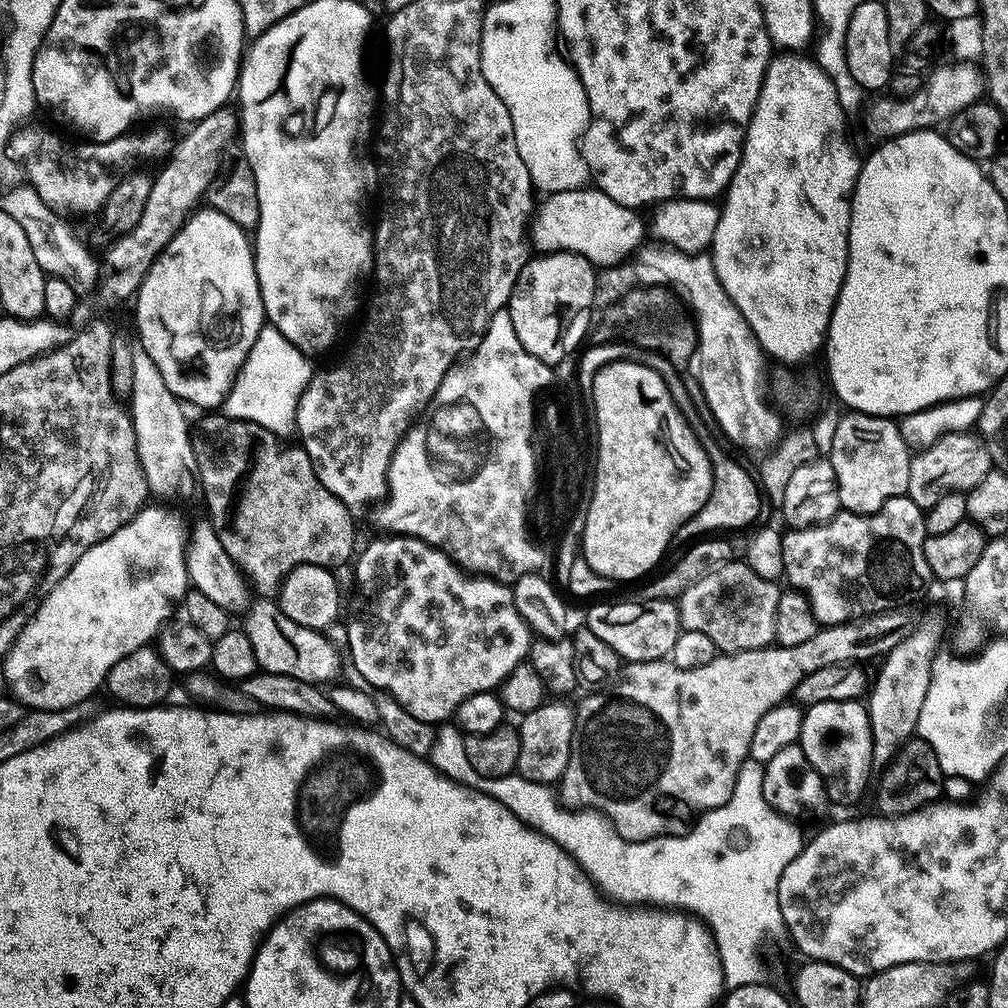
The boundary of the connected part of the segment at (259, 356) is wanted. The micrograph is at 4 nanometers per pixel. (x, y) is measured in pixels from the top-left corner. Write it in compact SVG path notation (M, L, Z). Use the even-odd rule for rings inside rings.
M266 326L258 334L248 357L245 358L240 371L236 373L232 388L229 389L228 396L222 405L223 411L231 420L249 420L270 430L275 436L288 438L289 435L291 437L296 431L296 411L300 396L306 390L308 383L312 381L314 368L313 365L308 365L308 360L309 357L299 352L278 329Z

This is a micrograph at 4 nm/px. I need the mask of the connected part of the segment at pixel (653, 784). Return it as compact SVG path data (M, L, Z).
M897 606L889 608L886 612L872 612L868 616L858 617L856 620L847 620L845 624L820 626L817 627L814 638L806 638L806 642L798 642L798 646L790 646L789 648L769 646L758 650L750 650L749 652L717 654L713 660L706 662L706 666L698 666L697 668L680 668L668 658L648 660L645 664L629 663L622 679L615 685L611 694L604 690L596 690L588 694L592 696L586 697L580 706L578 705L578 709L575 711L576 730L575 740L572 743L572 753L569 756L569 764L558 781L560 798L565 805L573 806L576 809L590 808L593 812L600 812L607 816L612 821L612 825L627 840L648 840L650 837L675 833L677 829L687 825L693 819L692 812L703 814L709 812L711 808L722 806L728 801L734 790L738 770L743 766L745 760L749 759L750 738L754 738L754 730L758 727L762 714L766 714L771 708L776 708L779 704L785 703L785 700L793 693L795 686L802 682L808 674L813 674L816 670L822 670L823 667L852 666L856 664L855 660L872 660L875 656L877 658L885 657L888 652L894 650L898 643L907 638L912 633L912 629L917 626L918 620L912 617L910 609L911 607L908 606Z

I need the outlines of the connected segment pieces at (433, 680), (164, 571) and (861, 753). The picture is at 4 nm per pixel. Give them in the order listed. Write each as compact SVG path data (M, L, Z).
M384 534L381 540L372 540L368 545L359 549L358 555L355 557L354 565L356 564L356 593L352 596L352 605L347 605L346 616L348 612L348 652L352 655L352 668L355 672L366 678L373 690L377 692L384 692L388 696L392 696L402 706L403 710L412 714L414 718L421 719L422 722L428 723L433 726L439 726L445 722L451 721L455 717L458 706L462 702L466 702L466 698L470 698L474 694L482 694L483 692L491 692L499 689L500 685L504 683L506 677L515 670L518 665L525 663L528 660L528 651L532 649L532 641L534 639L534 633L531 628L528 627L528 623L522 618L522 614L518 614L516 609L516 603L512 597L512 589L507 583L493 580L491 576L481 576L479 574L469 574L460 565L455 564L452 559L441 552L440 549L430 546L424 540L420 540L417 536L406 536L403 534Z
M152 502L141 508L126 526L110 534L110 538L90 546L74 562L66 578L36 605L36 613L3 657L4 680L12 687L11 695L38 711L58 711L93 699L95 692L105 687L110 668L139 647L151 645L159 637L160 629L173 619L172 604L179 605L190 591L186 555L189 536L189 526L184 525L174 509Z
M859 699L818 702L804 713L798 741L808 761L824 779L824 788L833 805L852 804L868 786L868 775L874 772L871 754L871 724L867 707Z

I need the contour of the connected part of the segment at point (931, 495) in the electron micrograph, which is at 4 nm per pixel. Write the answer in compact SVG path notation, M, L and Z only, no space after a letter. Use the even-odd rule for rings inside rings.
M975 431L946 434L946 438L938 438L934 446L921 448L913 455L906 494L919 508L926 510L946 494L951 492L966 494L974 486L978 486L978 482L982 482L982 478L986 478L986 474L993 471L993 468L990 450Z

